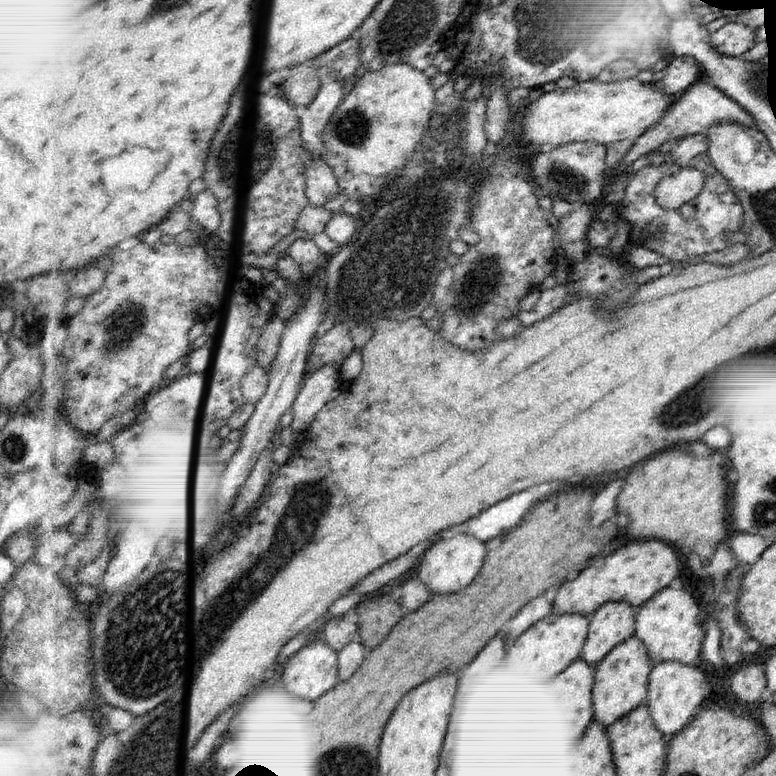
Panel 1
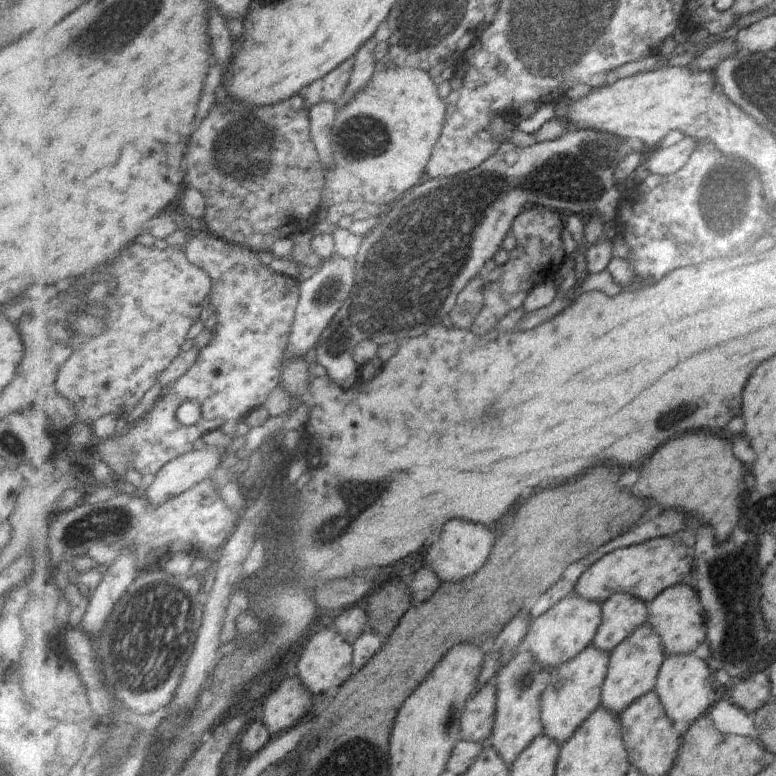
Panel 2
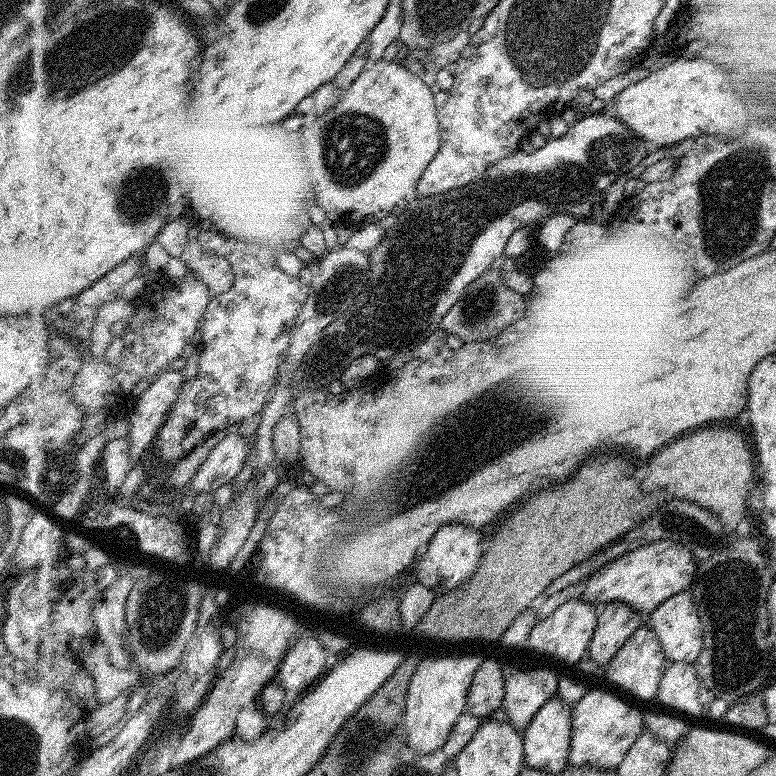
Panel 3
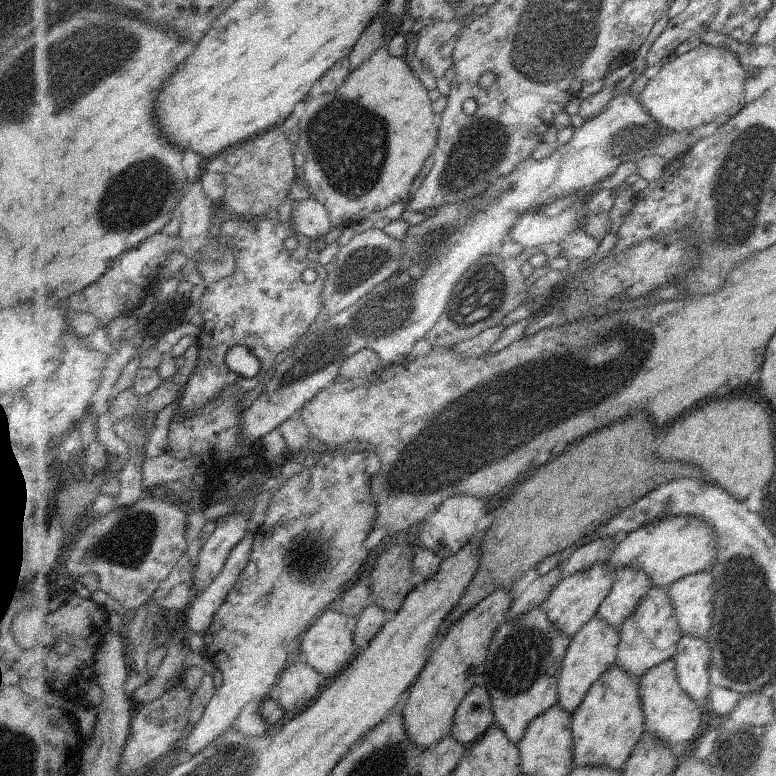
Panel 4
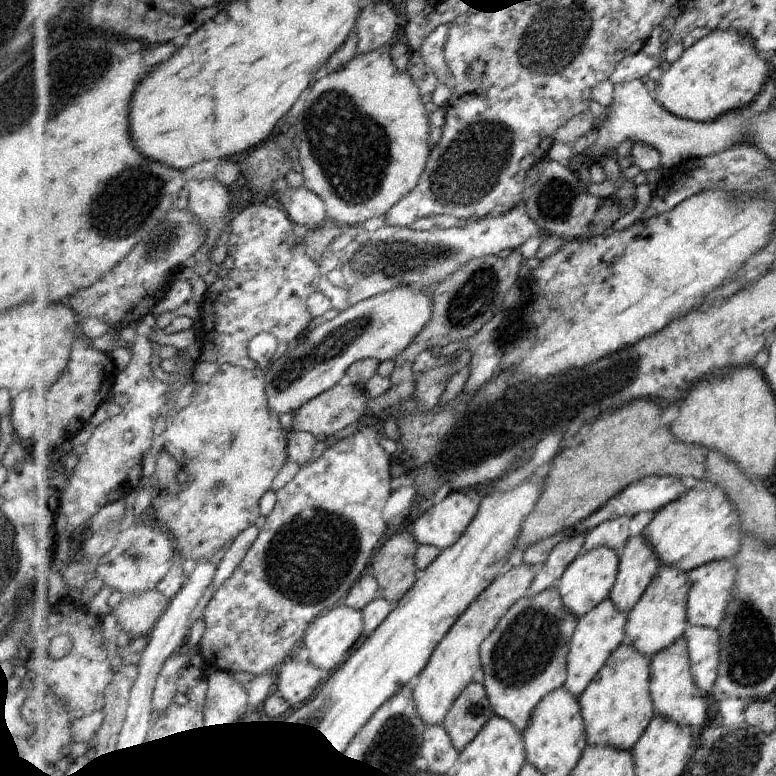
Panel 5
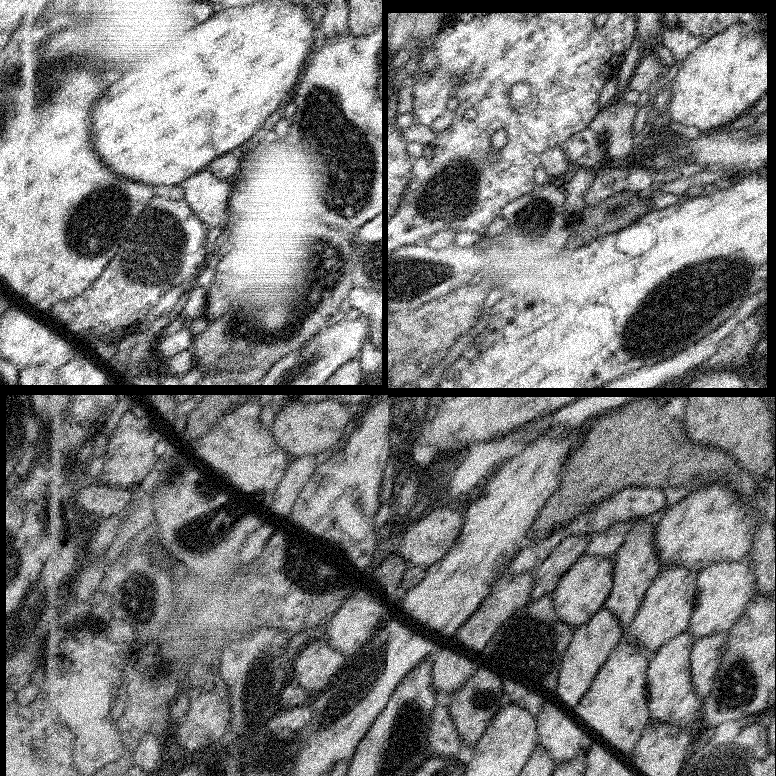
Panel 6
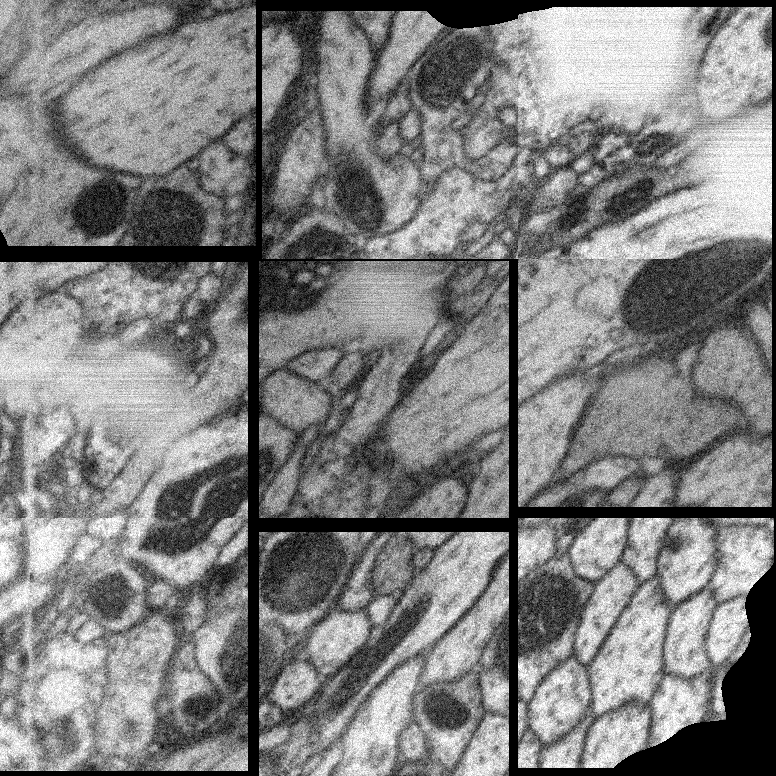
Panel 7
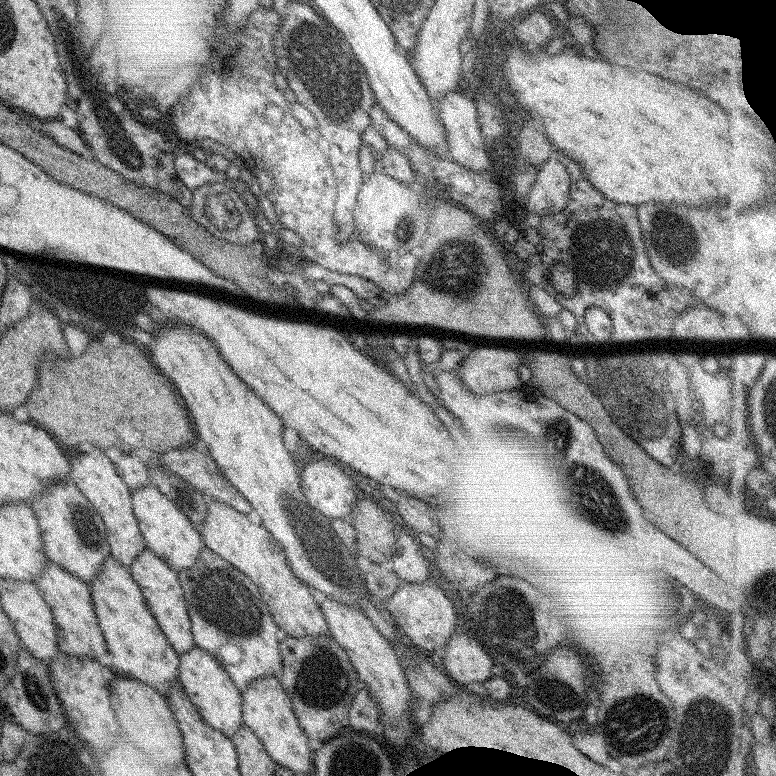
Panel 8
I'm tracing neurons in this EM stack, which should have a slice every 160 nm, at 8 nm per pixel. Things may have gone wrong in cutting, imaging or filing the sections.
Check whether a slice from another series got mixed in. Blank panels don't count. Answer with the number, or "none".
none

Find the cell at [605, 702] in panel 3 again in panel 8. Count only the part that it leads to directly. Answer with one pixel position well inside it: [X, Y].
[134, 647]

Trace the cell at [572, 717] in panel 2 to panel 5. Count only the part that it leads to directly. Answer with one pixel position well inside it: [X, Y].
[602, 633]

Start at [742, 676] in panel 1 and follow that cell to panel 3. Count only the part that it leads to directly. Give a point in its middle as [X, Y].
[750, 715]

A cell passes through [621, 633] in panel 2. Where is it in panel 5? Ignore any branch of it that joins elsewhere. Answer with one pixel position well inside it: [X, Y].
[639, 564]

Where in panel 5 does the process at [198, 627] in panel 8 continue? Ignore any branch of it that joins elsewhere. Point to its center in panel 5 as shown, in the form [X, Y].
[527, 658]

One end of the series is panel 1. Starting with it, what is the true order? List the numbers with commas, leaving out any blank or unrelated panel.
1, 2, 3, 4, 5, 6, 7, 8

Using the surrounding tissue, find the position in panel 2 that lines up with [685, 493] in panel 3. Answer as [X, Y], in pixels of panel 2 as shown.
[688, 482]

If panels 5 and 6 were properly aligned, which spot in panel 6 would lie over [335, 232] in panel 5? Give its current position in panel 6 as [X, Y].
[324, 235]

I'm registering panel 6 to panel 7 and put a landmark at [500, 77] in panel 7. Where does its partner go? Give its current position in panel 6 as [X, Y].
[485, 82]

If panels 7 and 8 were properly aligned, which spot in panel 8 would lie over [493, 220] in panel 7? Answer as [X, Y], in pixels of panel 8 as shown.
[283, 233]

